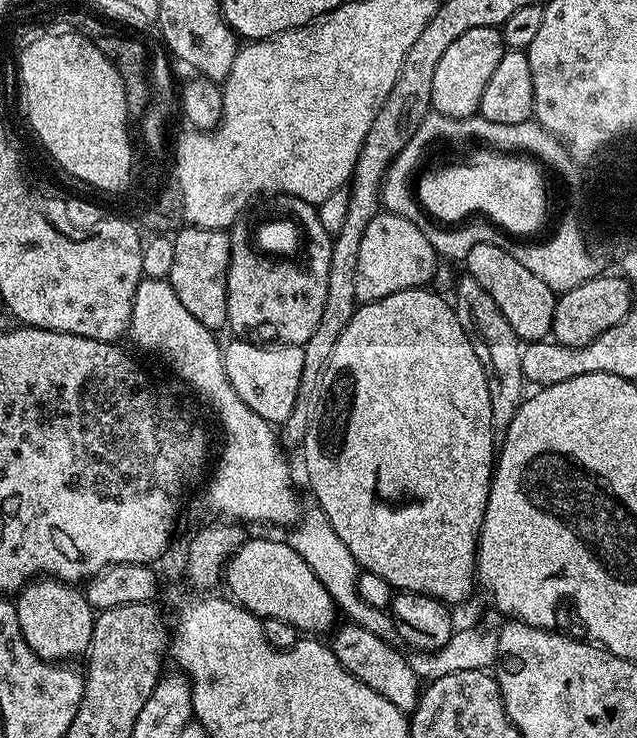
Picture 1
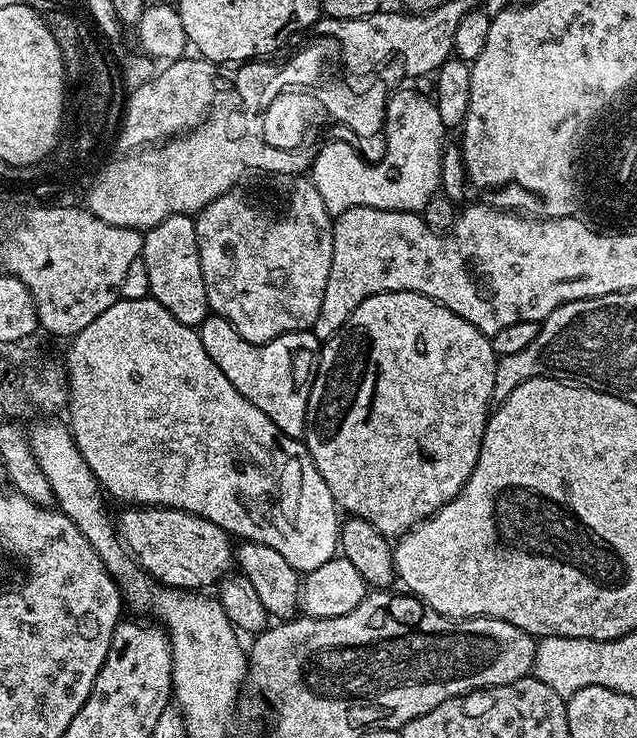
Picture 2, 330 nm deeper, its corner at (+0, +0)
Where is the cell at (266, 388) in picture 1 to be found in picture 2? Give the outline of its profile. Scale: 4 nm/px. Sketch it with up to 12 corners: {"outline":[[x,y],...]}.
{"outline":[[208,315],[214,366],[278,430],[303,437],[320,339],[251,344]]}

